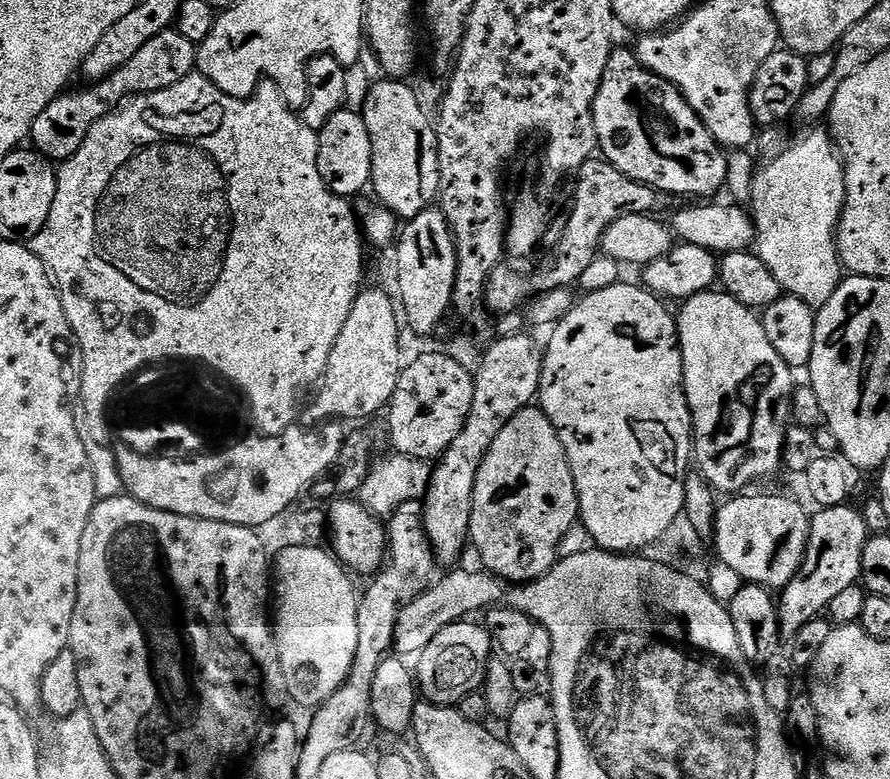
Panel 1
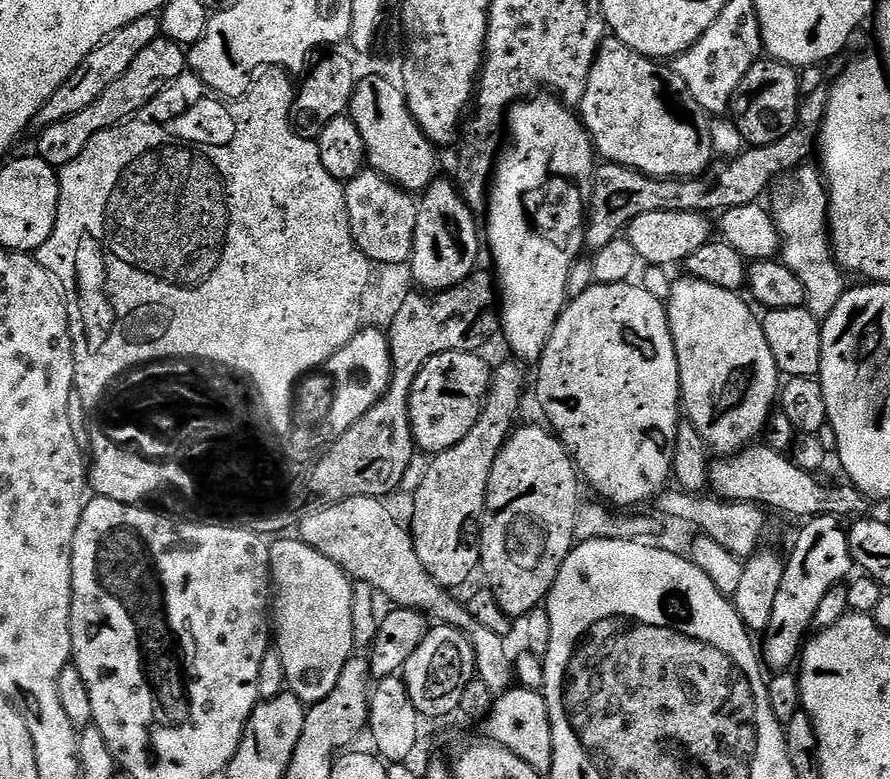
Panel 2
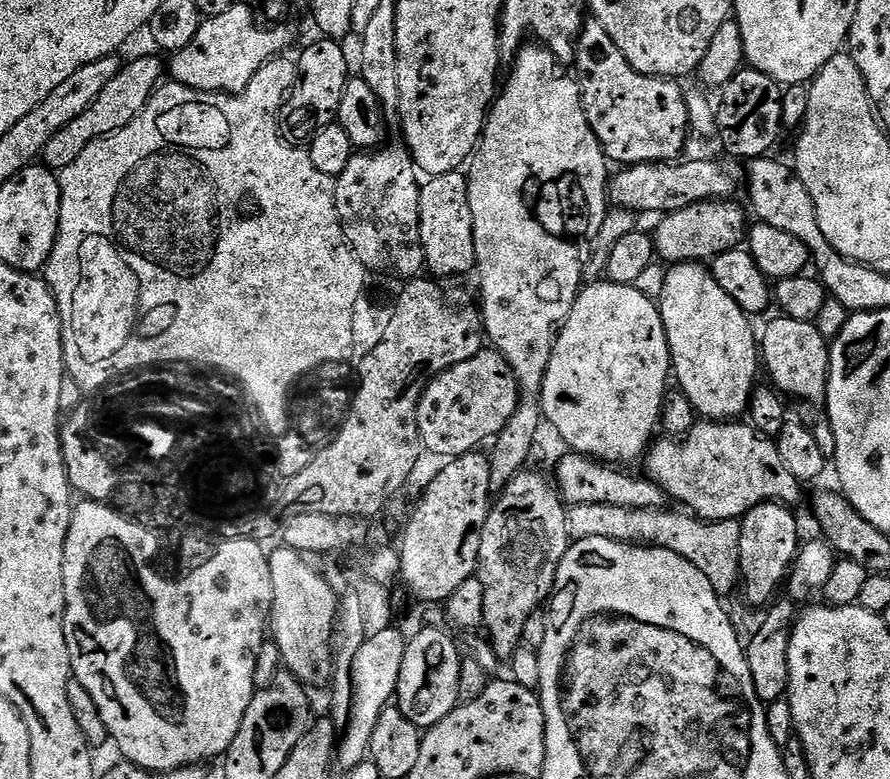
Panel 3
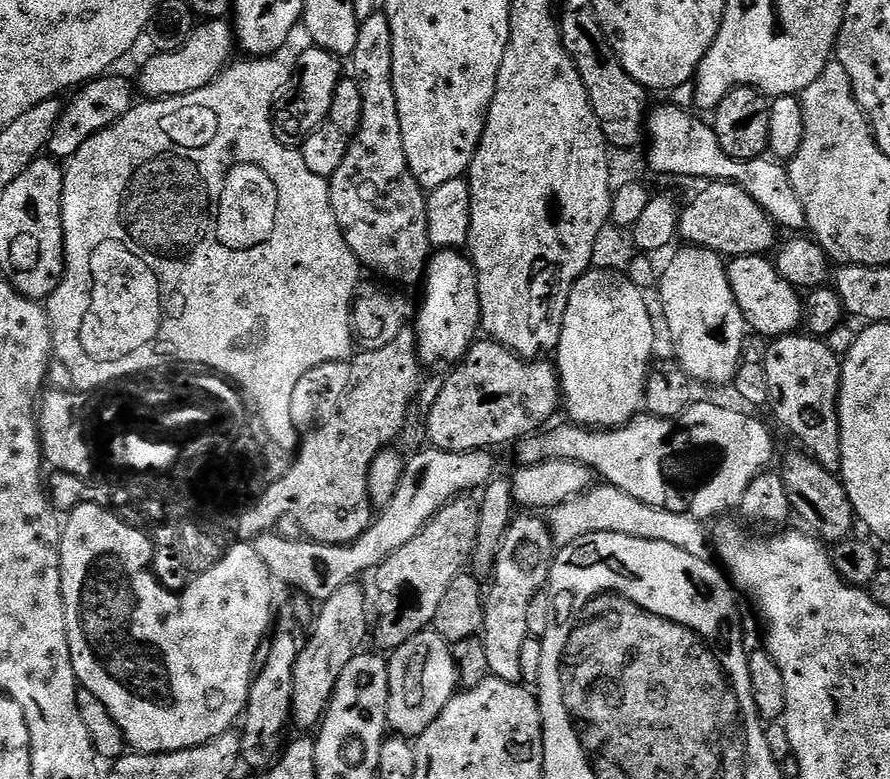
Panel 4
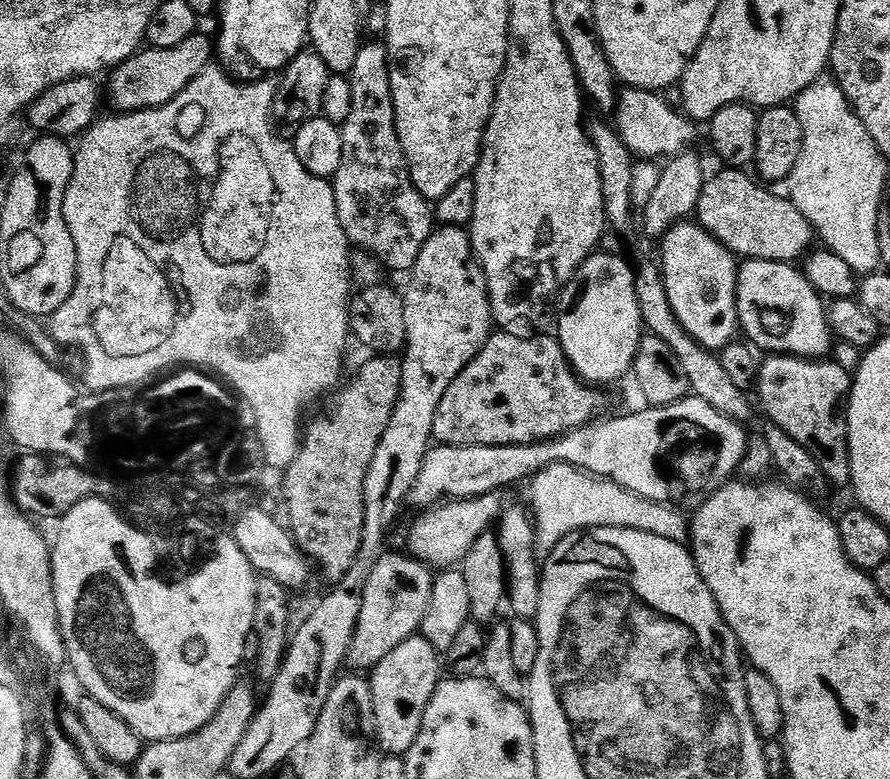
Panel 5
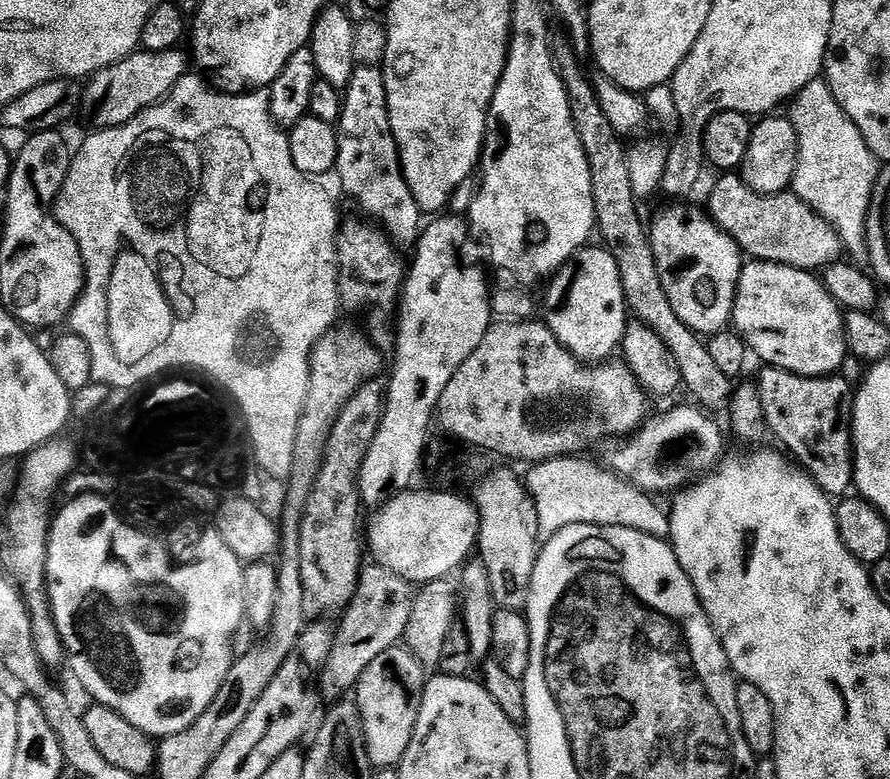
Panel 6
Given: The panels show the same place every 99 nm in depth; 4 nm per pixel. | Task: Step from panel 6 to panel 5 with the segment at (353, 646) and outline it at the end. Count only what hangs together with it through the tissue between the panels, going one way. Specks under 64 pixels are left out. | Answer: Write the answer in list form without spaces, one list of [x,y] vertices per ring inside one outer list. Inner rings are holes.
[[[385,554],[378,566],[370,570],[370,578],[362,594],[362,614],[358,616],[358,626],[348,647],[346,664],[349,669],[375,668],[386,654],[390,654],[390,650],[402,646],[402,642],[421,631],[431,602],[434,572],[429,565],[411,555],[403,555]]]

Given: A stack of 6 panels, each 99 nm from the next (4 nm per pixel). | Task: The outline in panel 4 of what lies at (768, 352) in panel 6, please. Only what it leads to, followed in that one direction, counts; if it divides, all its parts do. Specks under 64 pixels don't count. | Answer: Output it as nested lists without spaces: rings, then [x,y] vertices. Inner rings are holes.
[[[738,256],[727,265],[734,298],[744,315],[745,325],[760,336],[775,338],[791,336],[801,327],[804,319],[802,296],[782,274],[775,263],[764,256]]]

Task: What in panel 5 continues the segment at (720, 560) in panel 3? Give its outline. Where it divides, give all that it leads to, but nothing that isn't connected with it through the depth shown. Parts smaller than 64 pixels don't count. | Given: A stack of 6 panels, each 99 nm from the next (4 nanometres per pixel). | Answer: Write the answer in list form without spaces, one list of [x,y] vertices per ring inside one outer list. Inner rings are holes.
[[[555,464],[542,470],[530,481],[532,487],[532,508],[530,516],[536,526],[537,553],[547,554],[570,534],[587,532],[590,528],[625,528],[626,530],[642,530],[646,534],[658,534],[658,538],[670,538],[670,542],[684,544],[690,536],[690,520],[683,516],[679,507],[671,504],[659,504],[653,500],[642,498],[630,490],[615,484],[613,480],[603,480],[601,476],[592,476],[569,464]]]

